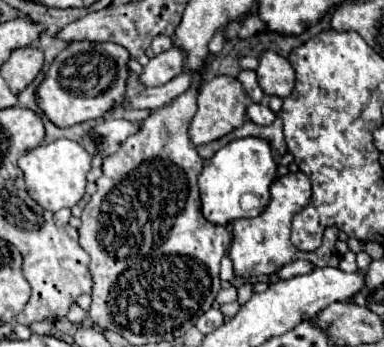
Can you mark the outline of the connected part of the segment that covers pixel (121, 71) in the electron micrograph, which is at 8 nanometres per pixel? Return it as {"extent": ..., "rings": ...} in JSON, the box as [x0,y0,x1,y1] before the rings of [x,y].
{"extent":[37,41,131,127],"rings":[[[73,41],[51,63],[37,89],[37,103],[43,113],[59,127],[71,127],[87,119],[99,119],[125,99],[131,55],[111,41]]]}

